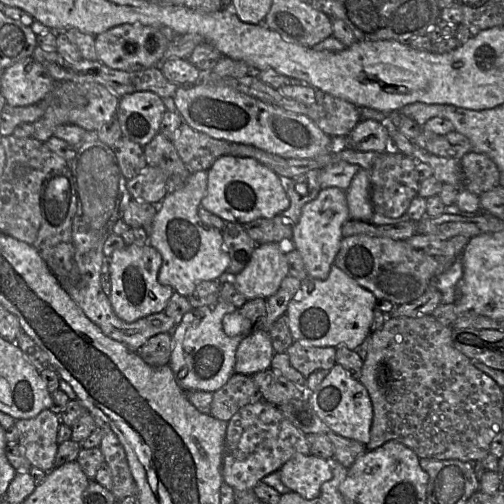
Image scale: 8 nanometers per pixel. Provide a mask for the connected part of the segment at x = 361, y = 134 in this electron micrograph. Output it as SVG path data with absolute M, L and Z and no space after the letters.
M360 120L344 138L345 146L359 152L389 153L393 150L385 125L376 120Z

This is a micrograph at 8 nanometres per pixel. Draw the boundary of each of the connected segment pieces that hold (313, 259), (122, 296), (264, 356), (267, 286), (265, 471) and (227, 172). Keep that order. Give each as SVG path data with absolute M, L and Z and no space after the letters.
M337 187L323 188L317 197L306 203L301 217L292 226L292 241L300 253L308 276L325 280L334 264L342 240L342 227L350 218L345 191Z
M126 245L108 258L111 292L109 299L115 314L126 322L135 322L154 313L164 312L174 289L158 280L162 256L151 245Z
M252 326L252 331L243 337L236 350L234 371L239 374L253 375L267 370L271 368L271 360L274 353L275 351L268 332Z
M258 244L248 265L235 275L234 286L247 300L267 299L278 291L287 275L288 264L279 244Z
M261 399L255 403L247 404L227 422L222 464L224 482L235 490L253 489L265 476L278 471L295 454L310 454L306 434L295 427L277 406L266 400Z
M223 155L208 169L207 192L201 206L226 222L243 224L259 218L272 218L289 205L290 199L280 176L254 158Z

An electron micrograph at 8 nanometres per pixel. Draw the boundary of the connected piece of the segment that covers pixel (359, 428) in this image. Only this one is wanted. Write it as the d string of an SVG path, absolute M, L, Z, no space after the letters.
M335 364L322 382L307 394L307 400L318 417L336 434L364 445L370 440L373 406L367 389L339 364Z

